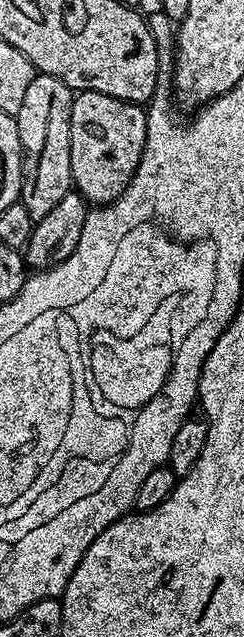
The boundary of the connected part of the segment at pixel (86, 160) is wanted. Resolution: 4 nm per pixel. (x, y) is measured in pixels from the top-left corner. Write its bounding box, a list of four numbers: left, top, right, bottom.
[70,91,146,207]

